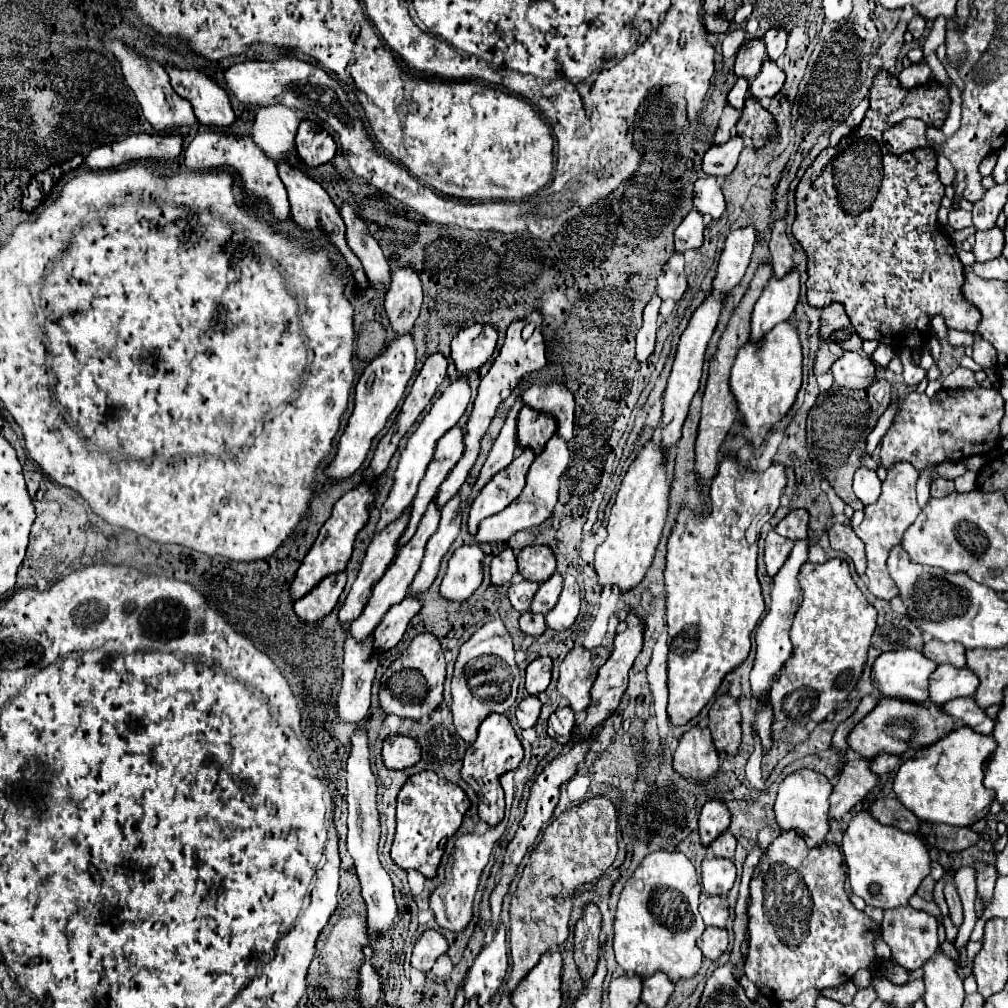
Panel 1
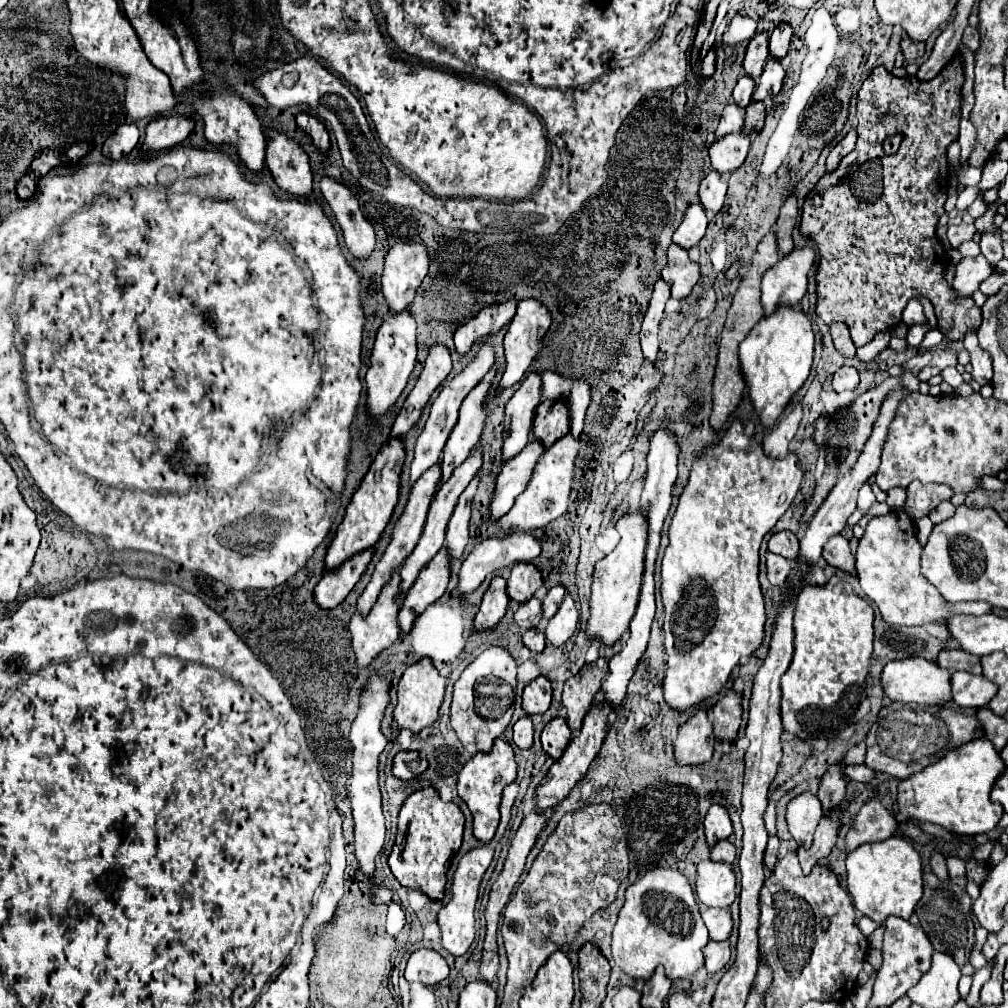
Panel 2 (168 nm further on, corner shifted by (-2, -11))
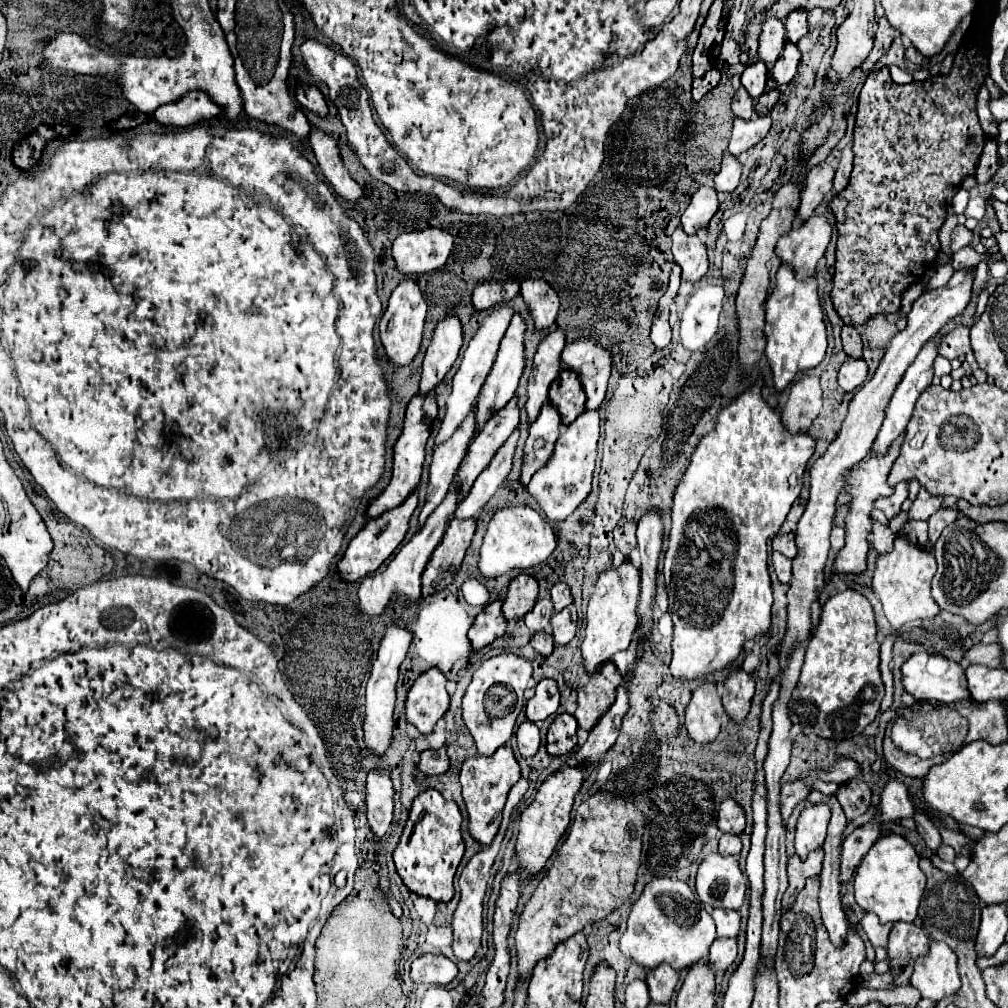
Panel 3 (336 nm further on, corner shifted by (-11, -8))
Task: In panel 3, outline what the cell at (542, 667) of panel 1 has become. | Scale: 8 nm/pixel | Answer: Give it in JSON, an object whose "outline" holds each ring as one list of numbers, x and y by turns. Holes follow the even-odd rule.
{"outline":[[541,679,535,695,527,701,527,719,537,723,537,721,545,721,549,715,553,715,559,707,559,689,557,683,553,679]]}

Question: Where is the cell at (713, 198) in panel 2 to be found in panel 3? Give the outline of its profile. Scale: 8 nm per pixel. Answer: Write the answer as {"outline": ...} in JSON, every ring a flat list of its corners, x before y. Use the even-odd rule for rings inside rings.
{"outline":[[729,153,723,157,721,161,721,169,715,175,715,191,719,195,731,193,737,185,739,185,739,177,741,177,741,165,735,157,731,157]]}

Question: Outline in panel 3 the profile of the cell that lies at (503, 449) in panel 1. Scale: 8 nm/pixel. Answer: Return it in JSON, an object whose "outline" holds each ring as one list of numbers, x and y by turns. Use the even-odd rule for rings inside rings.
{"outline":[[555,331,541,341,535,353,535,363,529,375,527,403,525,403,529,425,539,417,543,403,549,399,549,387,559,375,559,353,563,351,563,347,565,347,565,337,563,333]]}

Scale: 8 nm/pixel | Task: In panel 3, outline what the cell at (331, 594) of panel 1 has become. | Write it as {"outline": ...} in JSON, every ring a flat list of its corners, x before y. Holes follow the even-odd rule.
{"outline":[[417,491,411,493,411,497,407,497,407,501,395,509,391,509,389,513,383,513,381,517,369,521,349,543,343,559,337,563,337,569,339,569,339,575,343,581,347,583,353,583,353,581,359,581,371,573,375,573,379,569,379,565,389,559,389,555,399,547,399,543,403,541,407,529,409,529,409,519,413,515,417,507]]}

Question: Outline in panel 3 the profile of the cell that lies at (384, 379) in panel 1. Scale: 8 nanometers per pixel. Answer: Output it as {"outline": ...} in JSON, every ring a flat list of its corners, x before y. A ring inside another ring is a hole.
{"outline":[[405,281,391,293,389,307,379,321,379,337,385,347,387,359,393,367,407,367,417,357,421,347,421,337,423,337,425,315,427,315,427,303,415,281]]}

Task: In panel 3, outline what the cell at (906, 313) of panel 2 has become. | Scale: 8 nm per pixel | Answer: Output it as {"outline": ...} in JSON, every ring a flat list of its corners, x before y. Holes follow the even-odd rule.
{"outline":[[915,283,915,285,911,285,903,295,901,295,901,313,909,313,911,311,911,305,913,305,913,301,919,297,923,293,923,285,921,283]]}

